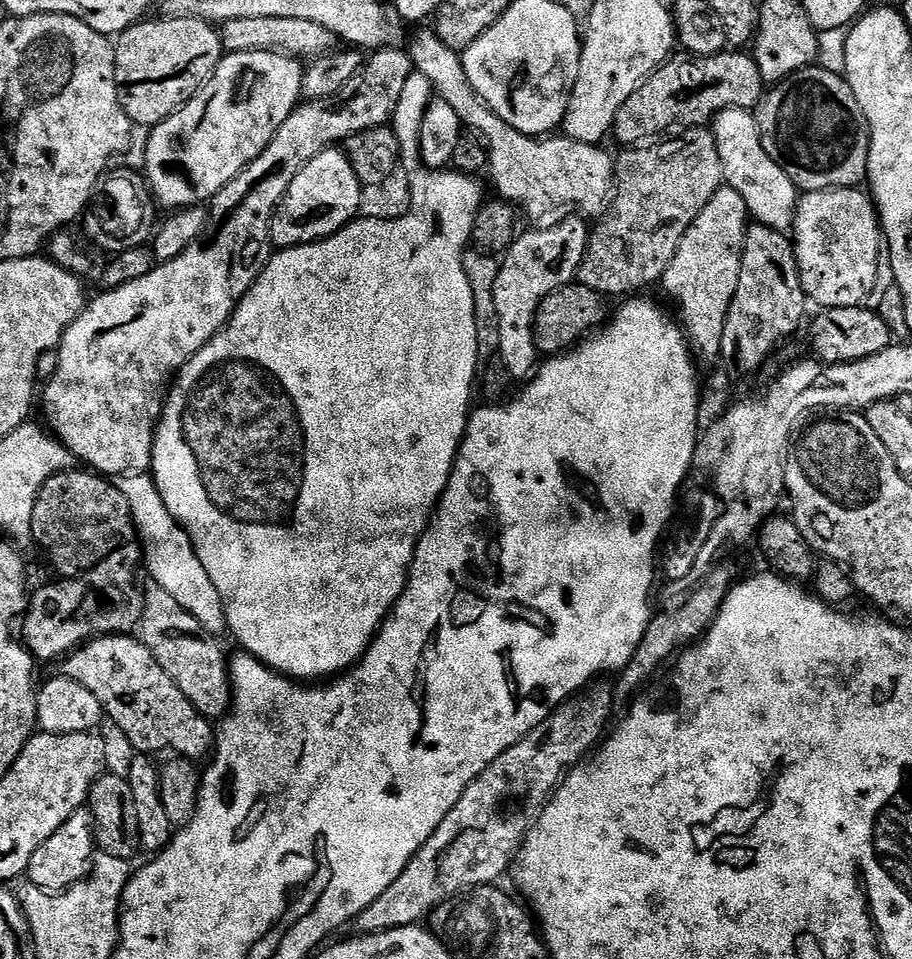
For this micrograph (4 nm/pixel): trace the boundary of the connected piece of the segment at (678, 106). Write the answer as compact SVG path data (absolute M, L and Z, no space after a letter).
M725 50L712 57L669 59L637 92L626 98L616 115L614 136L624 146L644 146L657 138L667 137L672 134L667 132L675 128L691 130L711 125L722 111L755 109L765 95L766 85L755 59L744 54L740 50Z

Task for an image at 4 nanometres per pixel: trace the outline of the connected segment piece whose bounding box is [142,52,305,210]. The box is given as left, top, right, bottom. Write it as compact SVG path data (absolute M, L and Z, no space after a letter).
M282 52L227 53L200 92L173 116L151 129L142 175L155 203L167 210L195 208L211 201L234 177L242 174L242 170L266 150L274 134L278 134L278 126L282 126L301 103L304 70L305 65L299 59Z

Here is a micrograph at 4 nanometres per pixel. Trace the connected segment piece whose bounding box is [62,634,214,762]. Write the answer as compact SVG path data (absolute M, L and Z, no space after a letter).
M135 635L99 636L97 640L89 640L65 656L62 667L63 676L77 680L98 698L105 717L116 723L117 730L136 747L137 753L168 752L164 754L175 754L193 762L209 755L214 744L213 725L174 686L174 678L158 666L154 654Z

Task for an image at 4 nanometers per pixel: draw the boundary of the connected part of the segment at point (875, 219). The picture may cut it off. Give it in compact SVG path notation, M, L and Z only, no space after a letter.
M860 188L804 192L794 225L794 247L800 277L809 301L821 309L858 308L876 288L880 276L882 225L876 205Z

